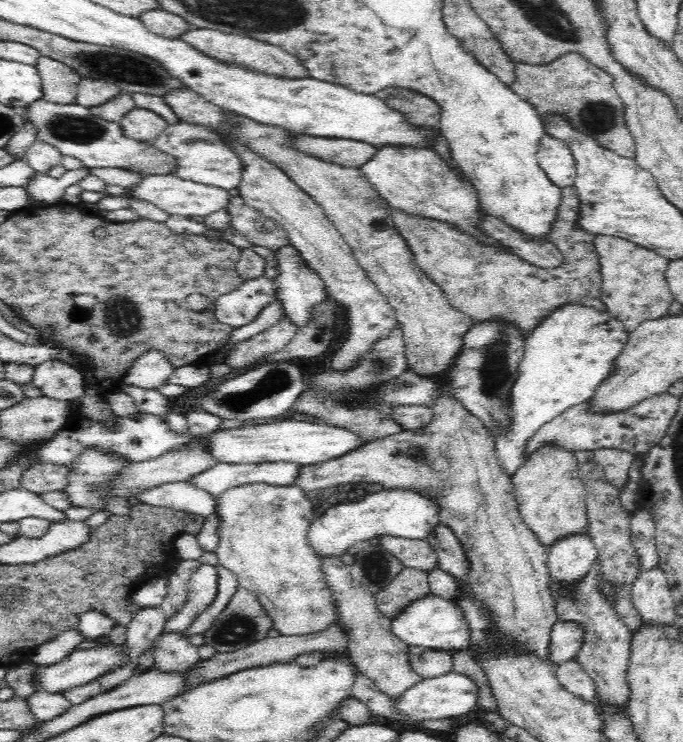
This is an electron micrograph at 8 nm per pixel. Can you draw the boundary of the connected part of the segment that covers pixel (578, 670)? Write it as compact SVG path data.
M575 659L558 665L556 676L568 693L572 693L586 702L595 702L596 685Z

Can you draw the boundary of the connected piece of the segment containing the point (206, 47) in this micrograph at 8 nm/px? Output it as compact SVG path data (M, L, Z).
M193 27L188 29L183 35L180 35L179 39L195 46L196 50L203 52L205 55L222 60L224 63L236 63L236 65L246 67L252 71L292 79L310 77L304 65L292 53L286 52L283 48L274 44L254 40L249 36L238 36L212 29Z

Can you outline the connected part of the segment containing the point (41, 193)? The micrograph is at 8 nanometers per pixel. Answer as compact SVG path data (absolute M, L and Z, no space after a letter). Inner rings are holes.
M88 167L67 170L56 180L41 178L38 176L30 181L25 189L29 195L29 204L38 205L38 202L45 202L46 205L54 205L62 202L65 190L72 185L78 184L80 180L89 175Z

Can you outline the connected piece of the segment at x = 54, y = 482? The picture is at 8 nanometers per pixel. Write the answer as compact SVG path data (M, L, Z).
M38 464L28 467L21 476L21 486L42 495L46 492L63 492L68 486L69 468L61 464Z

